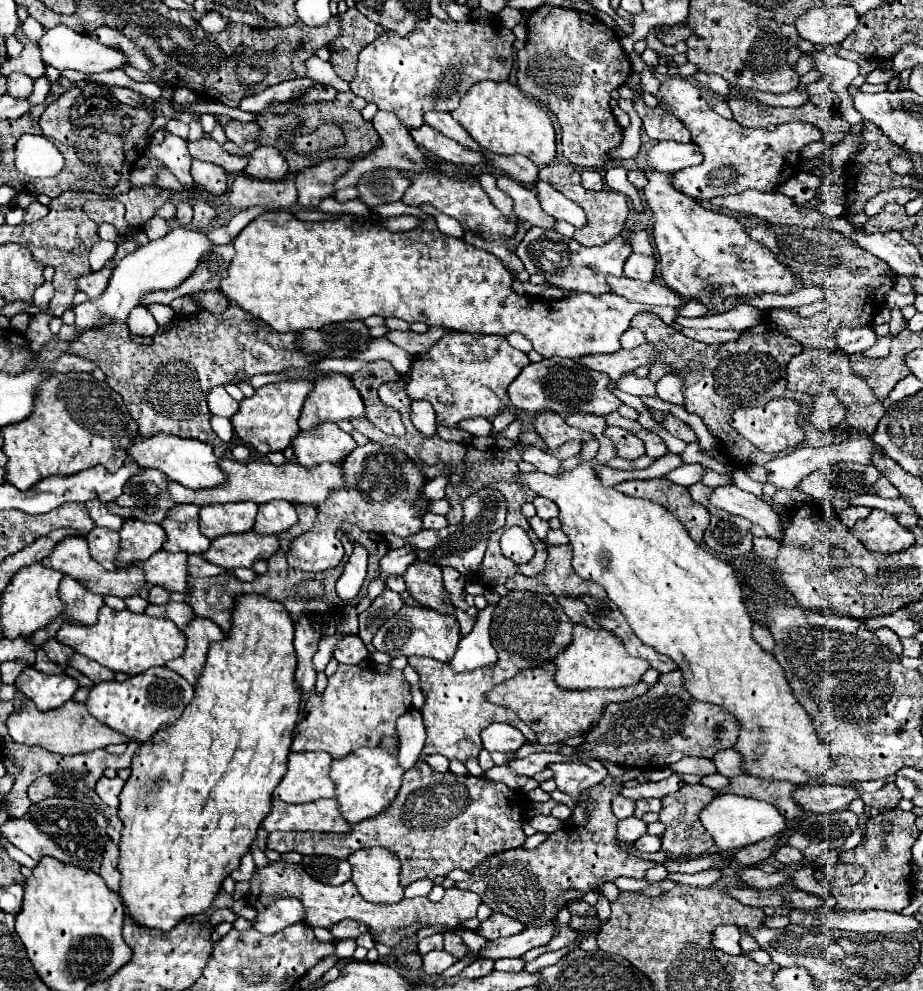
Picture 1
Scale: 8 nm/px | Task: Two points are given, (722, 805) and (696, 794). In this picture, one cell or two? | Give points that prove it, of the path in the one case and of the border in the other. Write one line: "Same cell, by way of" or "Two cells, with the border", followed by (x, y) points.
Two cells, with the border (714, 849), (712, 836), (709, 836), (708, 831), (704, 829), (698, 815), (717, 795)

